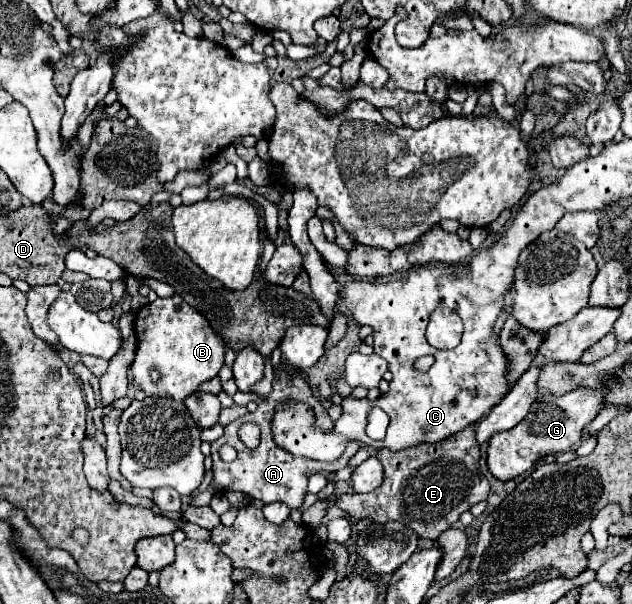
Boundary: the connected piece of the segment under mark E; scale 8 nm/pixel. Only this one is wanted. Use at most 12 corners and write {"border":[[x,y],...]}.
{"border":[[473,428],[379,450],[383,484],[341,494],[357,520],[437,540],[489,496]]}

